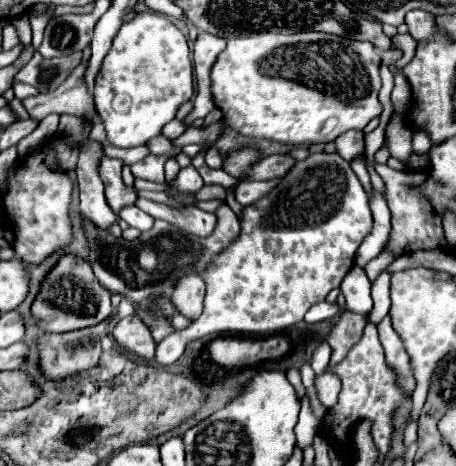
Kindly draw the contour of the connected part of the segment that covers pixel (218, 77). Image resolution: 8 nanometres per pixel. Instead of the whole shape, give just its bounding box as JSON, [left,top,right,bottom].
[212,33,382,145]

